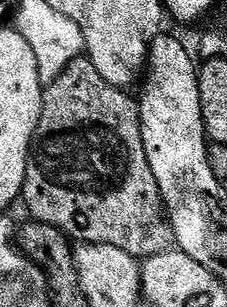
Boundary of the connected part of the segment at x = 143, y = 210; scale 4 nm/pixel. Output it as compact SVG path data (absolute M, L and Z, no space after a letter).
M80 56L57 76L57 80L46 83L43 91L43 111L39 117L41 136L35 136L37 150L31 150L27 157L27 171L25 172L25 184L21 195L22 205L27 205L27 210L36 222L44 222L76 243L92 242L93 244L113 244L113 248L121 248L121 252L129 252L133 257L146 260L157 256L161 252L172 249L175 246L175 233L171 227L171 221L167 219L167 208L163 204L163 197L157 188L157 180L153 176L153 168L149 168L149 156L145 156L145 144L141 136L141 120L139 119L139 103L134 97L130 98L126 89L119 89L113 84L107 84L104 77L94 68L90 58Z

